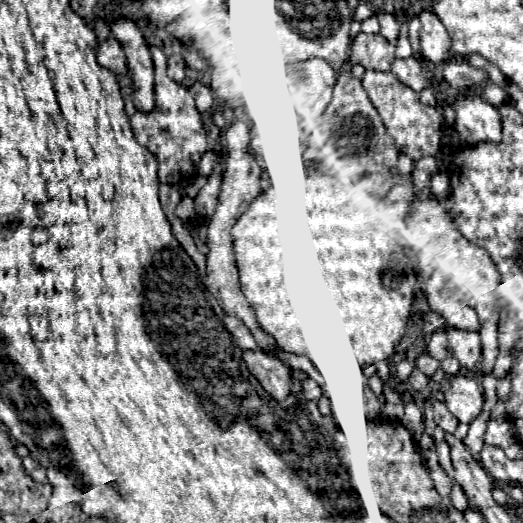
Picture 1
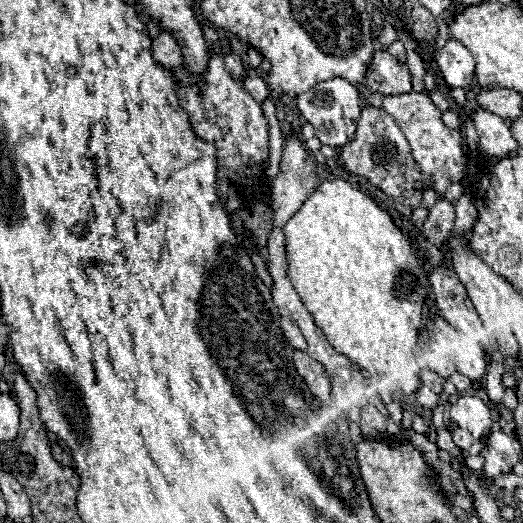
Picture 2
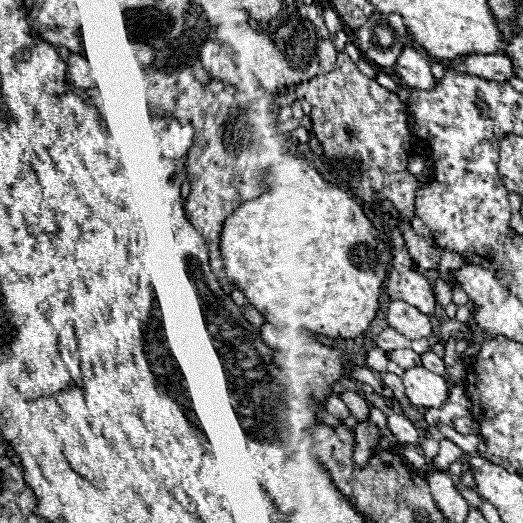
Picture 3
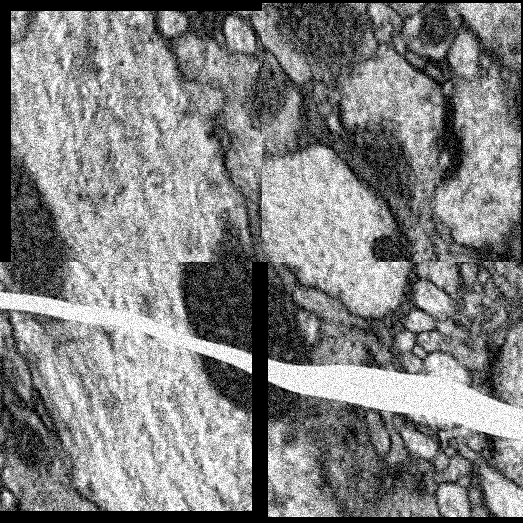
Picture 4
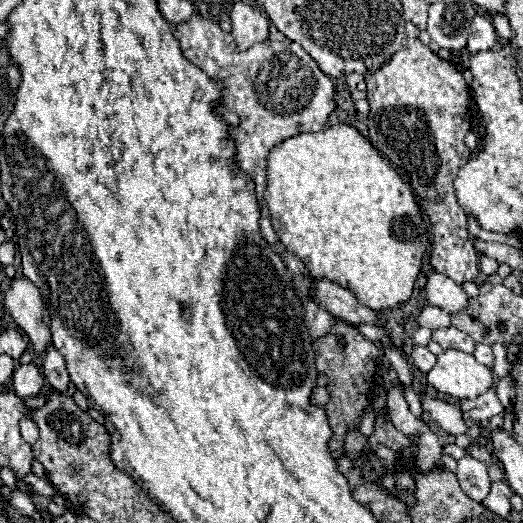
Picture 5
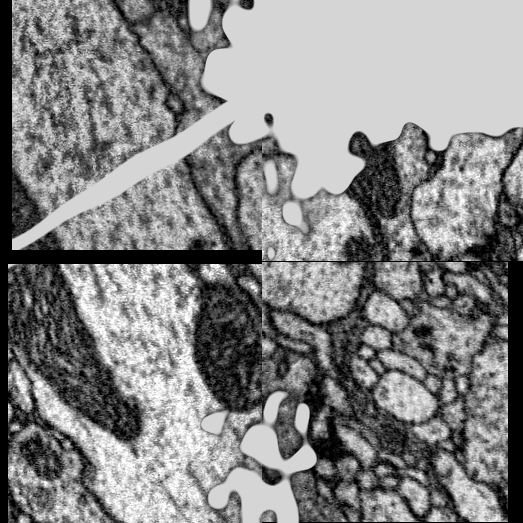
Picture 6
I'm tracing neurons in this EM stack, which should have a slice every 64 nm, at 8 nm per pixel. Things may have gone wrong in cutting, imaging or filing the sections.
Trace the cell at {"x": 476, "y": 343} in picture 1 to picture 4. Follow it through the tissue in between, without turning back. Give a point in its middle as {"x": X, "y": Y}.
{"x": 427, "y": 298}

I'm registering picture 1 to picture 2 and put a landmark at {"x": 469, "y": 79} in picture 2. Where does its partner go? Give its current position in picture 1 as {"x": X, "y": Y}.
{"x": 446, "y": 54}

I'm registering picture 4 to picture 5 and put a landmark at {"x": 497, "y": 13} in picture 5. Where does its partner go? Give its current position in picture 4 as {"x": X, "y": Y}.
{"x": 482, "y": 24}

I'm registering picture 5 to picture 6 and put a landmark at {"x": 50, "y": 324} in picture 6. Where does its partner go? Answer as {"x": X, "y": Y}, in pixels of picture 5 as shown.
{"x": 86, "y": 301}

